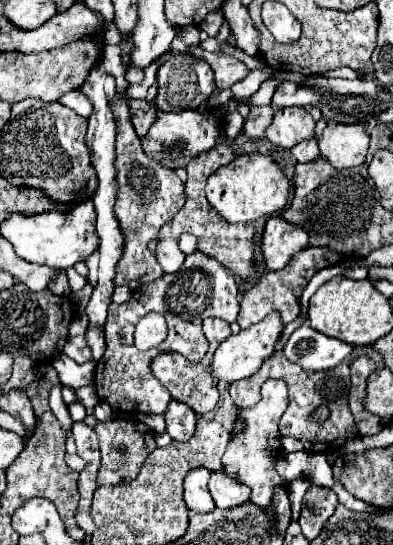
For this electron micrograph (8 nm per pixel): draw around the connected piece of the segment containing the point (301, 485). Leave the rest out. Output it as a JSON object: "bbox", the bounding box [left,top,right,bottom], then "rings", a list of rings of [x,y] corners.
{"bbox":[290,478,310,520],"rings":[[[298,478],[290,484],[290,502],[292,502],[292,520],[296,520],[300,516],[300,506],[302,506],[302,498],[304,492],[310,484],[304,478]]]}

